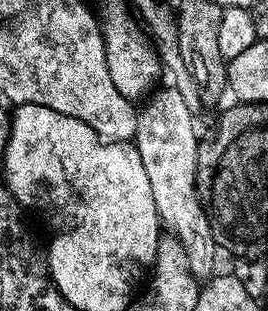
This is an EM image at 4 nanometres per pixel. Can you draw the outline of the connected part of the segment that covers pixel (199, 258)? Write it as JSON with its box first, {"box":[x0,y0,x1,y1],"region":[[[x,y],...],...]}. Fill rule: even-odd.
{"box":[134,86,217,273],"region":[[[161,86],[143,100],[136,117],[136,133],[134,146],[138,149],[138,157],[142,157],[142,165],[146,168],[146,177],[150,177],[150,193],[154,193],[154,205],[160,214],[160,222],[168,227],[171,234],[184,246],[184,252],[193,272],[201,273],[208,267],[212,259],[212,247],[217,246],[216,234],[212,231],[212,220],[205,204],[202,202],[196,185],[196,170],[198,169],[198,153],[201,140],[196,139],[196,119],[188,108],[188,99],[180,91],[172,87]]]}

